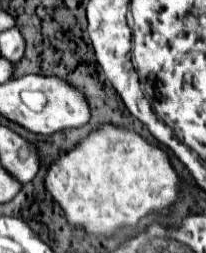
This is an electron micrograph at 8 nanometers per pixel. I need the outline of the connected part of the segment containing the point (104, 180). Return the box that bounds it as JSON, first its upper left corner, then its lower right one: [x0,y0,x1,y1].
[45,125,179,237]

